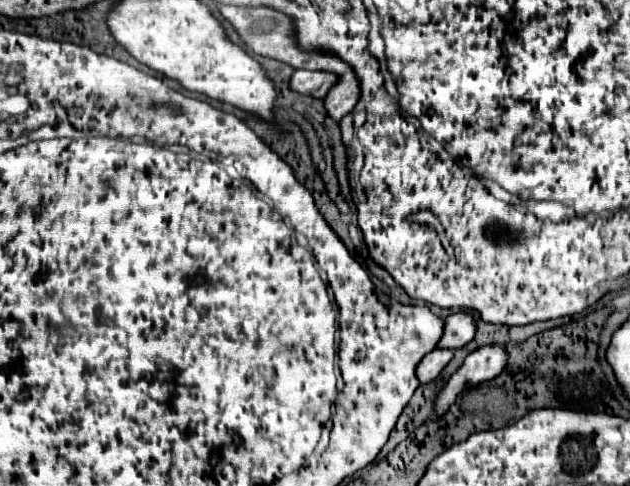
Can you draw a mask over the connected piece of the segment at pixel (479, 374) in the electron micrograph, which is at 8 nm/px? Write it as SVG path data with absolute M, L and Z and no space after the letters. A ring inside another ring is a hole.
M494 343L472 351L464 359L462 367L448 379L448 383L440 391L434 413L436 415L446 413L462 391L498 377L506 369L506 365L508 365L508 351L504 345Z

